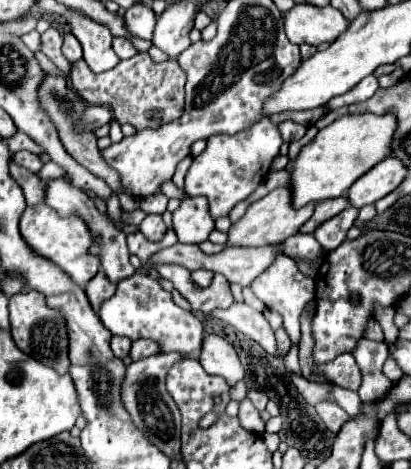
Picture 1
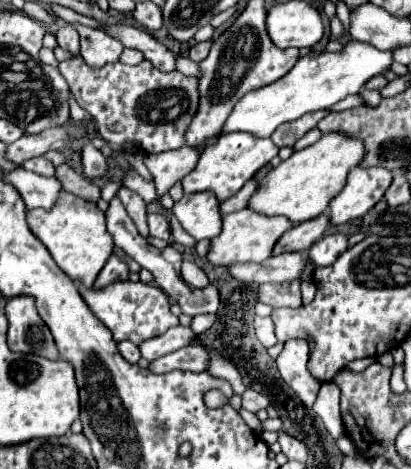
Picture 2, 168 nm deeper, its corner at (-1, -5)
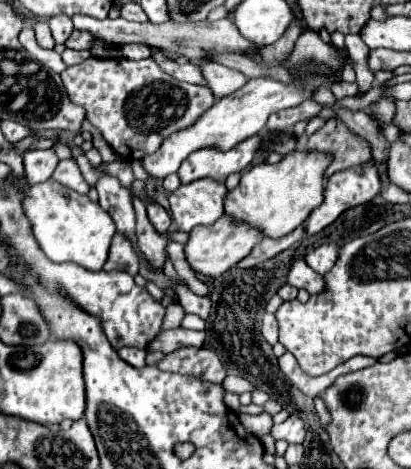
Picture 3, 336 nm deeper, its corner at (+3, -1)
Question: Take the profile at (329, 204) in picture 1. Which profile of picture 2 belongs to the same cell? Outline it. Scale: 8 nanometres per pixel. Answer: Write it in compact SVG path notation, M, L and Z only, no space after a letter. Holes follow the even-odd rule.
M318 215L316 219L304 221L296 227L292 227L292 231L286 231L274 245L272 255L280 255L280 253L292 253L292 251L306 251L312 243L316 243L326 229L330 227L328 223L328 215Z

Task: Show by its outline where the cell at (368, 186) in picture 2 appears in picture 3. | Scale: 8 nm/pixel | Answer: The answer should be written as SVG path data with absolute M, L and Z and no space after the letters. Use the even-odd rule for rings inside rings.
M356 165L352 169L346 169L346 171L340 171L336 175L332 175L328 181L326 181L326 189L324 189L324 203L320 207L316 207L312 211L312 215L308 217L306 221L306 235L314 235L318 231L322 231L324 227L328 227L330 223L334 223L338 219L340 213L356 207L356 205L364 205L368 203L370 199L374 199L382 189L382 177L378 173L378 167L376 165Z

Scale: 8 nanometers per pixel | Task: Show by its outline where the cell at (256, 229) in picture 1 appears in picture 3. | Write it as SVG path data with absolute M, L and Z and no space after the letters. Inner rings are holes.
M222 215L212 227L194 227L190 231L190 241L186 243L184 251L190 267L196 273L218 277L234 267L238 261L242 261L254 249L254 245L260 243L262 237L264 233L260 229L248 227L248 223L236 223L230 215Z

